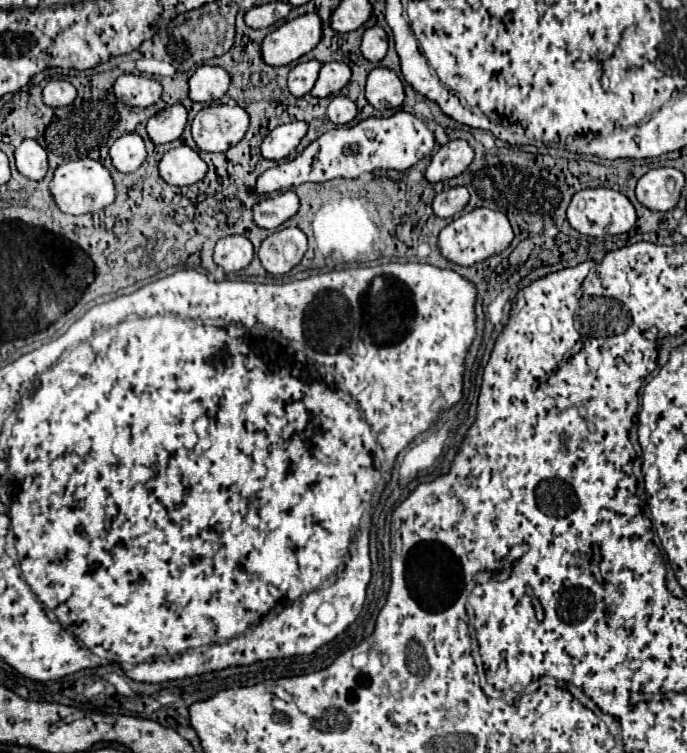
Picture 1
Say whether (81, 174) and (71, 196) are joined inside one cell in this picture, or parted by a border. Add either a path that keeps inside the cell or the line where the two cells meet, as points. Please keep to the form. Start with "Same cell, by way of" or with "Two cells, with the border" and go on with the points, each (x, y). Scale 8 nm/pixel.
Same cell, by way of (77, 185)

